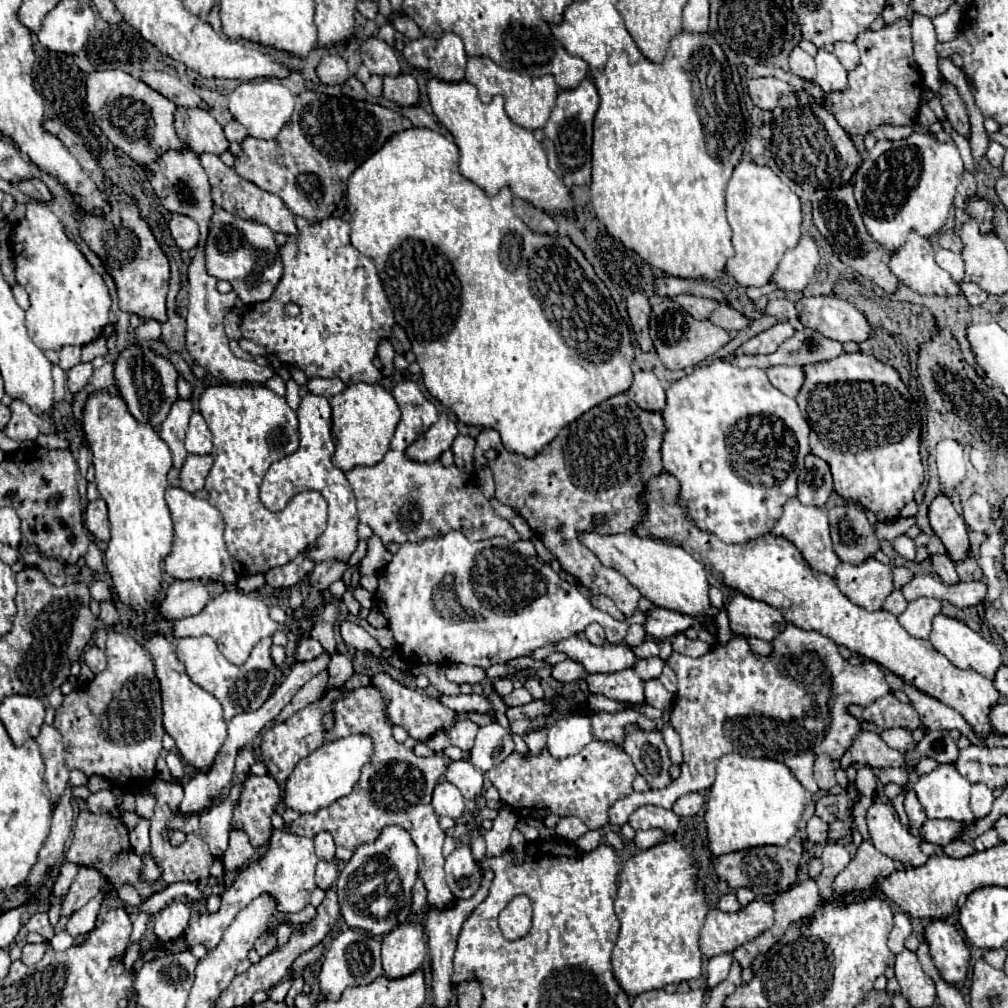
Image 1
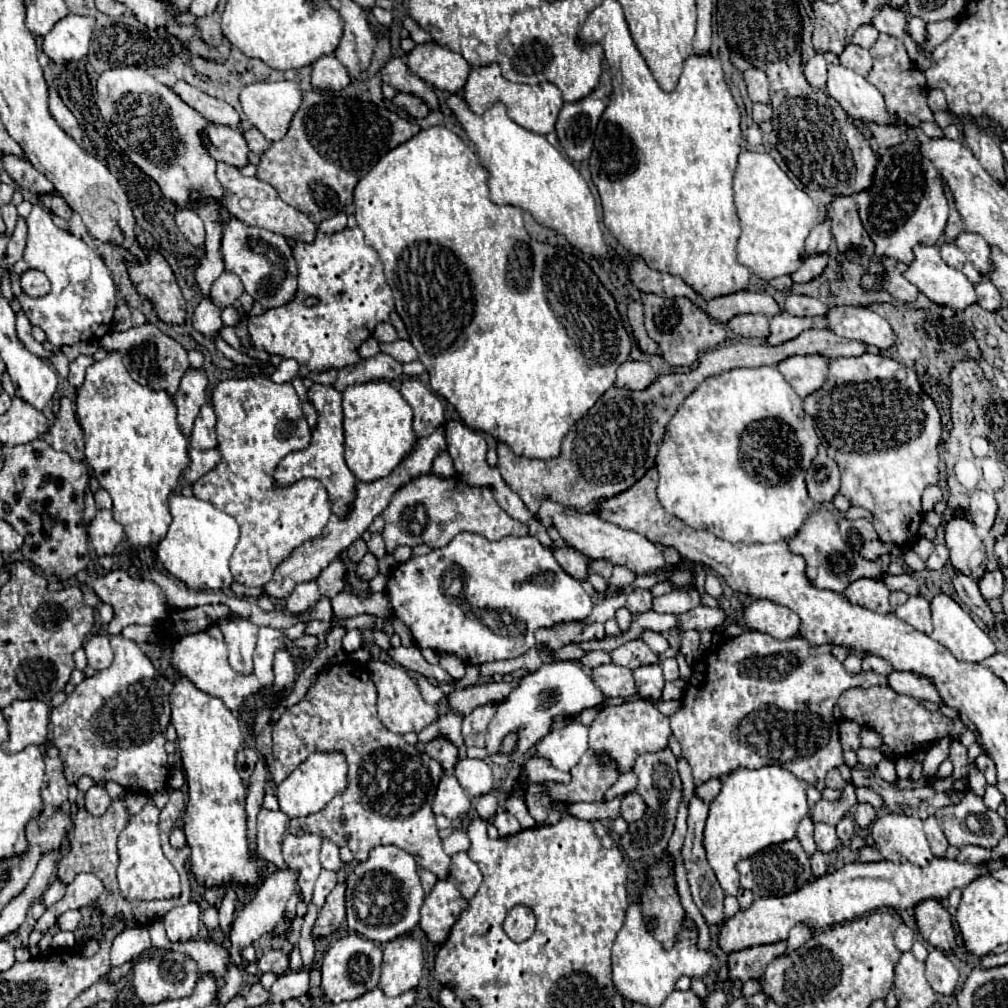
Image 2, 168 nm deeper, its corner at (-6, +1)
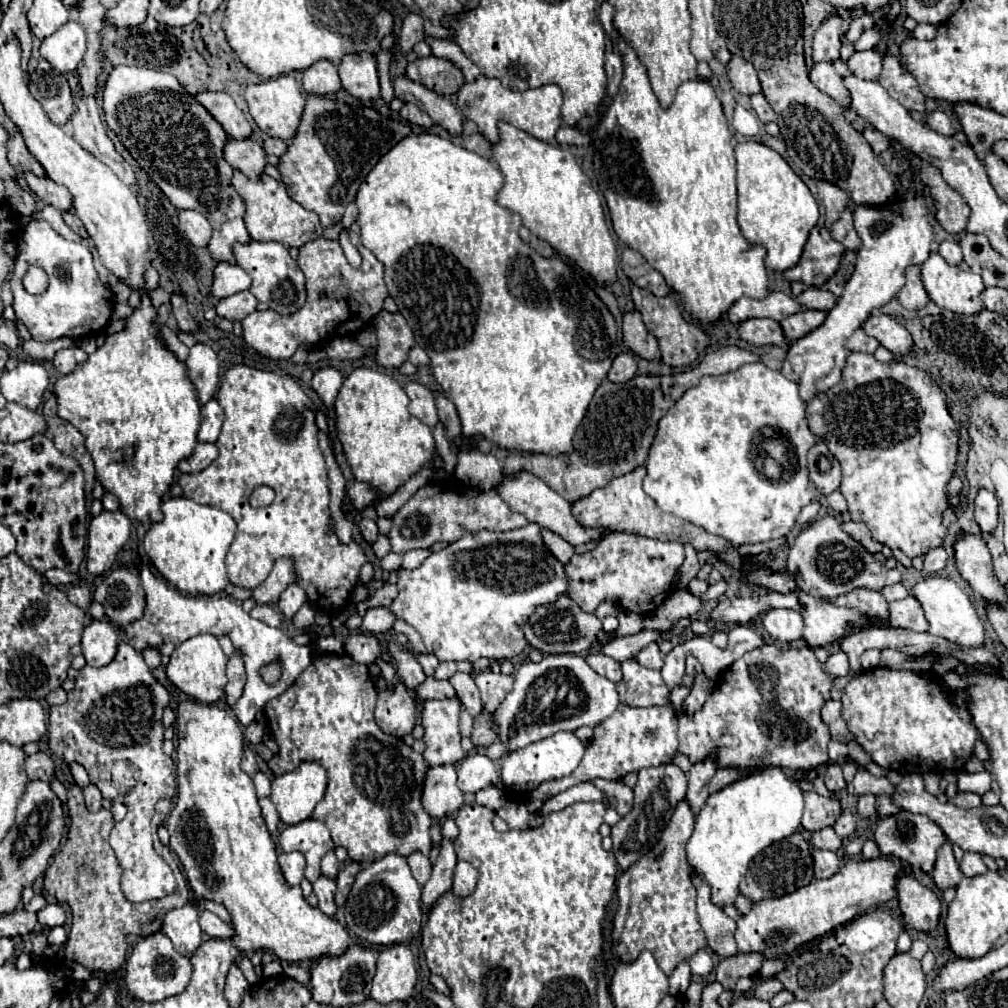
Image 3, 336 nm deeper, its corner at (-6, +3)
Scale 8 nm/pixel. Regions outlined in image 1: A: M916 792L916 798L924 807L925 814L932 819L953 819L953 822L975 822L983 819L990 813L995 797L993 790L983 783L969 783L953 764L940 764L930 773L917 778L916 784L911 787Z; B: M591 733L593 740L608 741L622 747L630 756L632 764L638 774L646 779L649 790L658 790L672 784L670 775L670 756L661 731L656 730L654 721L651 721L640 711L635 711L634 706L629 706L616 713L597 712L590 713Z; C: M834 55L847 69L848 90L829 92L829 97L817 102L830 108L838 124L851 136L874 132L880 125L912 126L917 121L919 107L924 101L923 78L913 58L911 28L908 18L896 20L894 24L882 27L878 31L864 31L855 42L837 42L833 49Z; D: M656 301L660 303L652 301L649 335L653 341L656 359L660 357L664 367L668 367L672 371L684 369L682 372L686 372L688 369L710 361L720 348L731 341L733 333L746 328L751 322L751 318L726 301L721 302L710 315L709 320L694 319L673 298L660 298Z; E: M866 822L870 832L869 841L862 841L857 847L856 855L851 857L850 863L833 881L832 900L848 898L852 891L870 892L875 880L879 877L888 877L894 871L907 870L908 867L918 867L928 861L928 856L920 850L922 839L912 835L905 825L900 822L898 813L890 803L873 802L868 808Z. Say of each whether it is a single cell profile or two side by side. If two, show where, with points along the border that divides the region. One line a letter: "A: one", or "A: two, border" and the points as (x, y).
A: two, border (971, 784), (968, 800), (970, 810), (975, 819)
B: two, border (655, 730), (642, 730), (635, 726), (630, 726), (626, 730), (622, 746)
C: two, border (855, 42), (860, 59), (847, 72)
D: two, border (708, 320), (720, 326), (732, 333)
E: two, border (871, 840), (870, 842), (876, 849), (895, 860), (899, 860), (907, 867)

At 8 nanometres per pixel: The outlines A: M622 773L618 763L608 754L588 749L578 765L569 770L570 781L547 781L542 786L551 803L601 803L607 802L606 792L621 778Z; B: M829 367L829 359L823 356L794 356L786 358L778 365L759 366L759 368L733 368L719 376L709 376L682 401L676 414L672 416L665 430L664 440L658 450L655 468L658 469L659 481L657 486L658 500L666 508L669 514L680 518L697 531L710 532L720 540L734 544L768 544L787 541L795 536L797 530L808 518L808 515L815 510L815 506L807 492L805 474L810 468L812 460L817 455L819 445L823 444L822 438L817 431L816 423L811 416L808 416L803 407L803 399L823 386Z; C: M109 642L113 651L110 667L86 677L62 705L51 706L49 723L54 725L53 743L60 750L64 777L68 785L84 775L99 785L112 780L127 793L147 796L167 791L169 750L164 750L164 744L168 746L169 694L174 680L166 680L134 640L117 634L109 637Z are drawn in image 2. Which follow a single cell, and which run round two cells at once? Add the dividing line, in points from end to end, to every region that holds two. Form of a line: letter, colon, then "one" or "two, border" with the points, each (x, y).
A: one
B: two, border (777, 365), (777, 370), (783, 379), (802, 399)
C: one

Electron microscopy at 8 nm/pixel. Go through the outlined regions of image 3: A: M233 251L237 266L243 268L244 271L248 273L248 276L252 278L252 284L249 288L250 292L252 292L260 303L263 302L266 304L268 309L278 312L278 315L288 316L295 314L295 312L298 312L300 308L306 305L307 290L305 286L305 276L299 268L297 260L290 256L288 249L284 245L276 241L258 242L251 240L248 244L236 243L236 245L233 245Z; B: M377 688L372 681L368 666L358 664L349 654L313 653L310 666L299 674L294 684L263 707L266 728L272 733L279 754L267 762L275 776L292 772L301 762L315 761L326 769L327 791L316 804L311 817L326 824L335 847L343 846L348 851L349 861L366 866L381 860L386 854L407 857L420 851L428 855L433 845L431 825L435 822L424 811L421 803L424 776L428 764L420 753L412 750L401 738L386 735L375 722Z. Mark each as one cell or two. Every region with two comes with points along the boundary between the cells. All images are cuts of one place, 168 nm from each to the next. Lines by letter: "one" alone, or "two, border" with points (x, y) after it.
A: one
B: one

